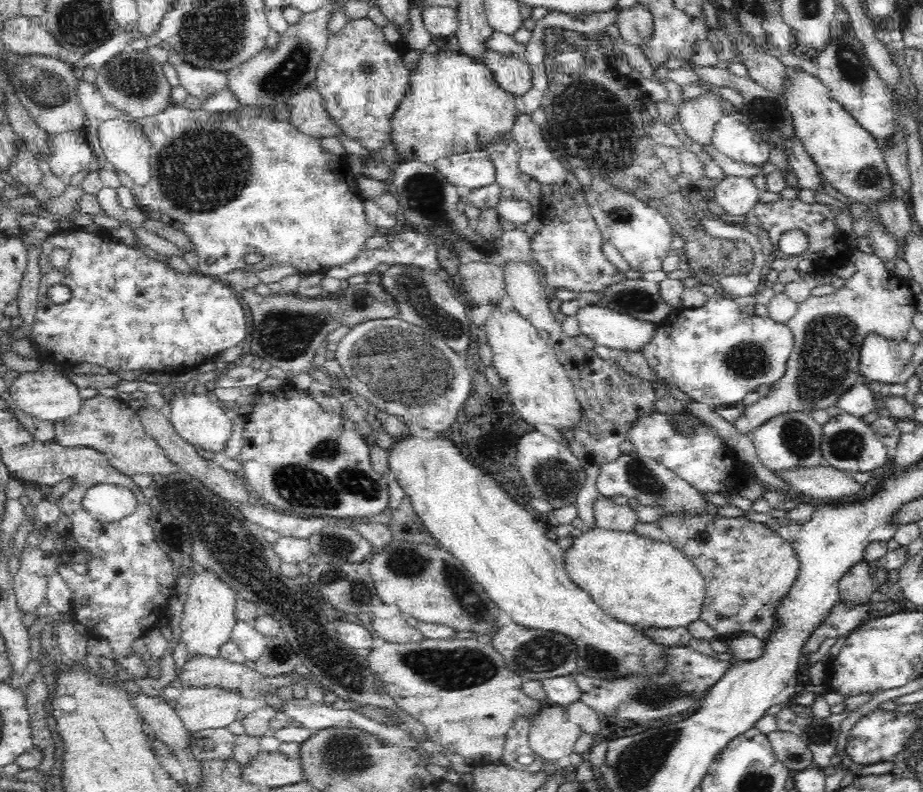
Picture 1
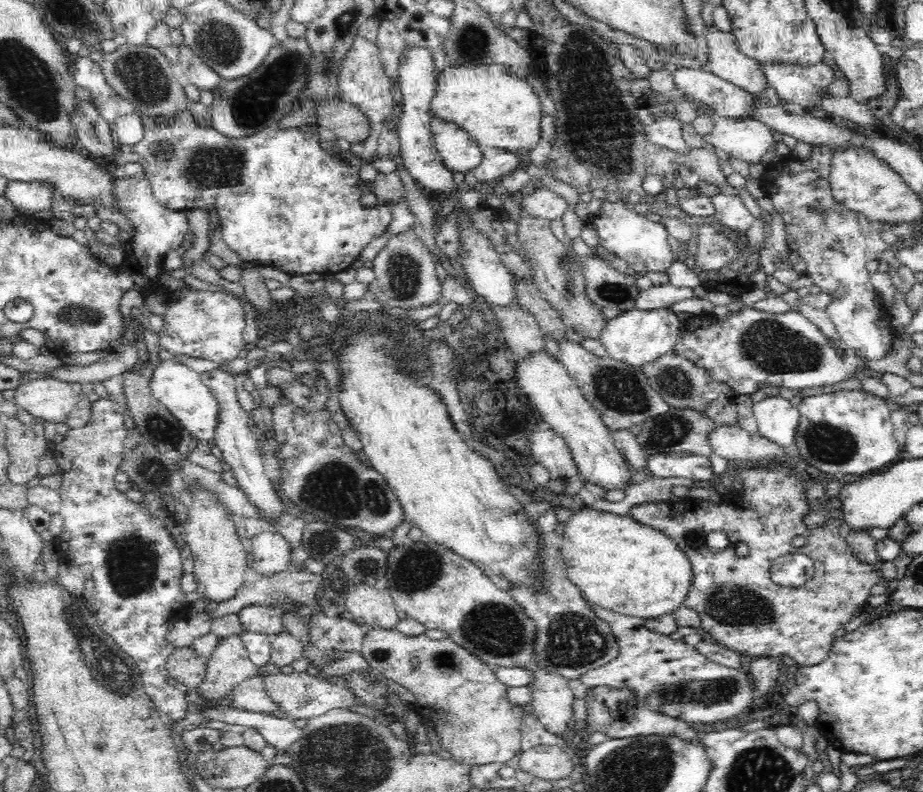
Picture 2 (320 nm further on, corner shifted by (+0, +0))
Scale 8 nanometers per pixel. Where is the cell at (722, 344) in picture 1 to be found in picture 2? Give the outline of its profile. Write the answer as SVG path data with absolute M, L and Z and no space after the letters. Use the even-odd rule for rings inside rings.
M741 305L738 312L730 311L724 320L715 318L712 313L700 313L685 320L671 348L671 353L701 368L708 373L711 380L725 384L737 396L740 394L750 396L764 388L804 390L810 387L832 386L852 378L852 374L855 373L846 368L837 350L831 348L827 340L826 335L798 311L771 313L756 307Z

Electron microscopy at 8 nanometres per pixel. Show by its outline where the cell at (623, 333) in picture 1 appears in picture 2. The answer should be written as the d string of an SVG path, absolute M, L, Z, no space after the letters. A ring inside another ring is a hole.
M632 309L622 311L615 318L607 319L600 331L599 339L610 358L630 366L641 367L644 363L671 352L682 323L674 311Z

